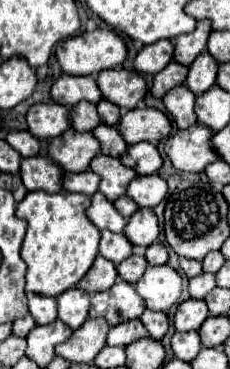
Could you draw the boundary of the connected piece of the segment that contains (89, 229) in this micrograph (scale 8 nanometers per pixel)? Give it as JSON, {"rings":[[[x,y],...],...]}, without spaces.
{"rings":[[[28,192],[26,198],[16,206],[16,216],[28,222],[26,238],[22,242],[22,258],[28,264],[26,292],[42,296],[58,296],[64,290],[76,286],[82,276],[90,270],[100,242],[100,230],[86,218],[90,196],[72,192]]]}

